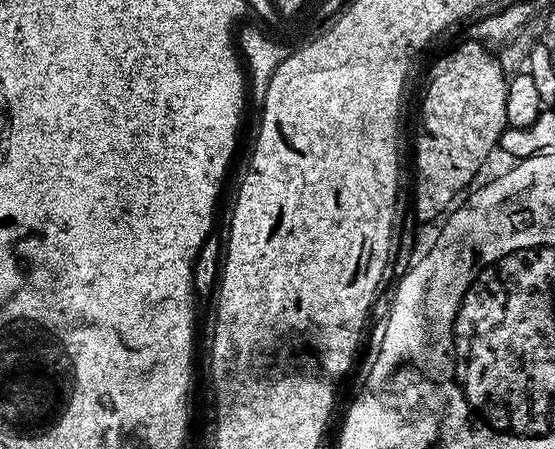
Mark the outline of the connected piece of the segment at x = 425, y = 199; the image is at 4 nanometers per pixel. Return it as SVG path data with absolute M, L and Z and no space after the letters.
M465 39L463 43L453 52L446 53L433 66L432 77L428 80L428 89L424 92L424 109L420 112L421 121L419 121L426 130L424 144L420 144L419 223L424 226L431 220L439 221L449 211L448 203L479 174L480 167L487 162L492 148L494 152L499 145L500 135L508 128L506 90L509 77L504 76L503 66L492 57L495 55L483 44L470 39Z

